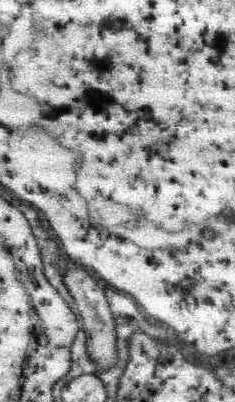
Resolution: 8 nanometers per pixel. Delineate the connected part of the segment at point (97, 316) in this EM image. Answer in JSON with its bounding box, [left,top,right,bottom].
[64,269,119,370]

